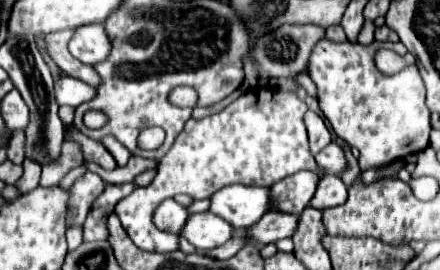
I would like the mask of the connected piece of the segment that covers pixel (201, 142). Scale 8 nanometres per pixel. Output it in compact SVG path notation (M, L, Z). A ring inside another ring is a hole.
M260 87L248 91L216 115L190 119L168 155L160 161L162 165L158 165L156 179L148 187L136 187L132 195L116 203L114 213L130 239L144 251L176 251L178 235L158 231L152 223L152 213L160 201L178 193L190 195L192 199L208 199L208 195L232 183L270 187L272 183L304 169L316 171L318 177L322 177L322 171L308 149L304 127L306 111L308 107L298 95Z

